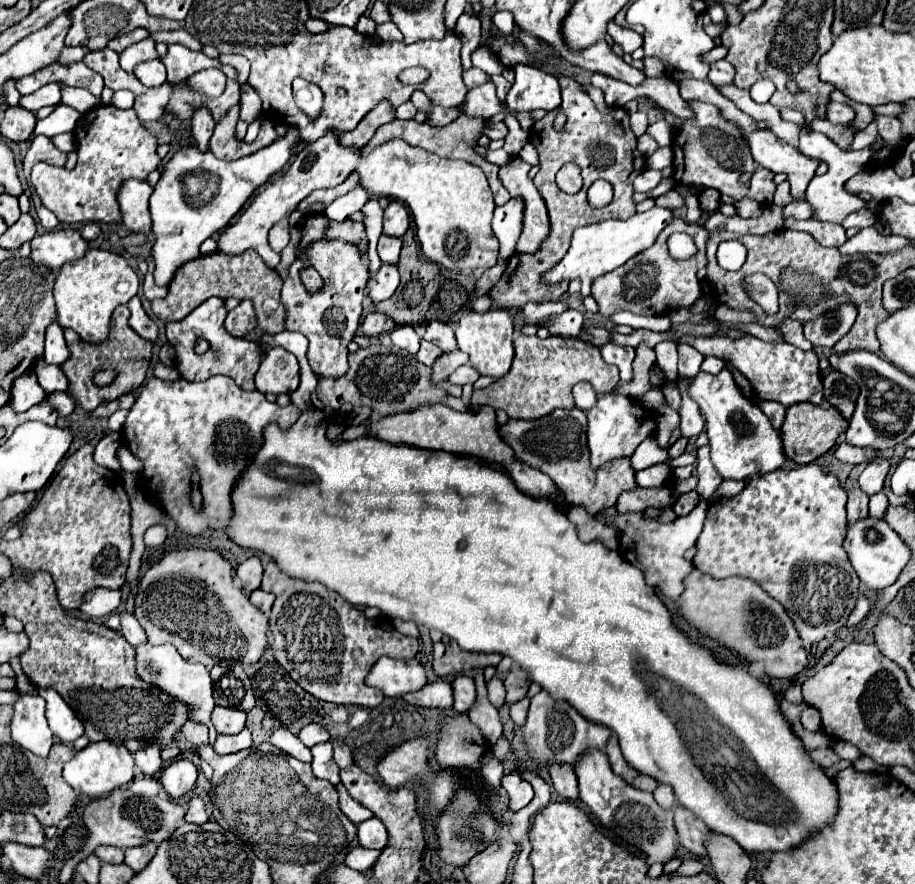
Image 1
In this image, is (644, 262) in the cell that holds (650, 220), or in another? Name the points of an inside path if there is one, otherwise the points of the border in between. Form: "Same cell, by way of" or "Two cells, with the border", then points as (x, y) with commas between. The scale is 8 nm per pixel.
Two cells, with the border (625, 263), (630, 262), (632, 258), (635, 258), (635, 255), (646, 251), (654, 245), (659, 235), (665, 230), (665, 227), (670, 224)

